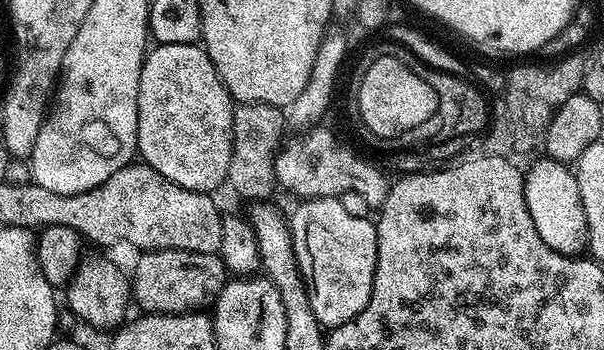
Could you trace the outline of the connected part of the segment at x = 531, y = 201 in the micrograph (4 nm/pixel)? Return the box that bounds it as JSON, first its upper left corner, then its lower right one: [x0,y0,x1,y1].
[524,156,588,256]

